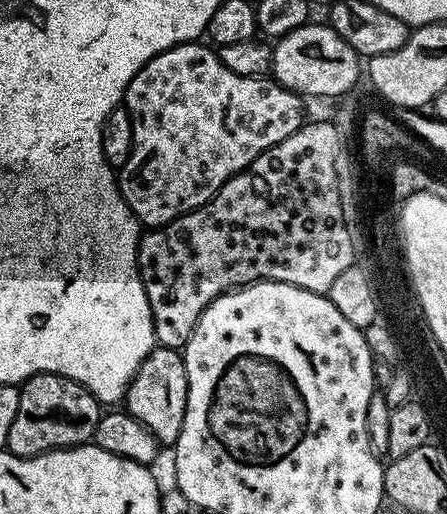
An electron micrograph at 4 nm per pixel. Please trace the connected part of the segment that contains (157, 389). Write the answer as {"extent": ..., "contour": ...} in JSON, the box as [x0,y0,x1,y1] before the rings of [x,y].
{"extent":[125,347,188,446],"contour":[[[154,347],[126,391],[125,411],[155,436],[159,445],[172,446],[180,438],[188,402],[188,374],[183,353],[177,348]]]}

